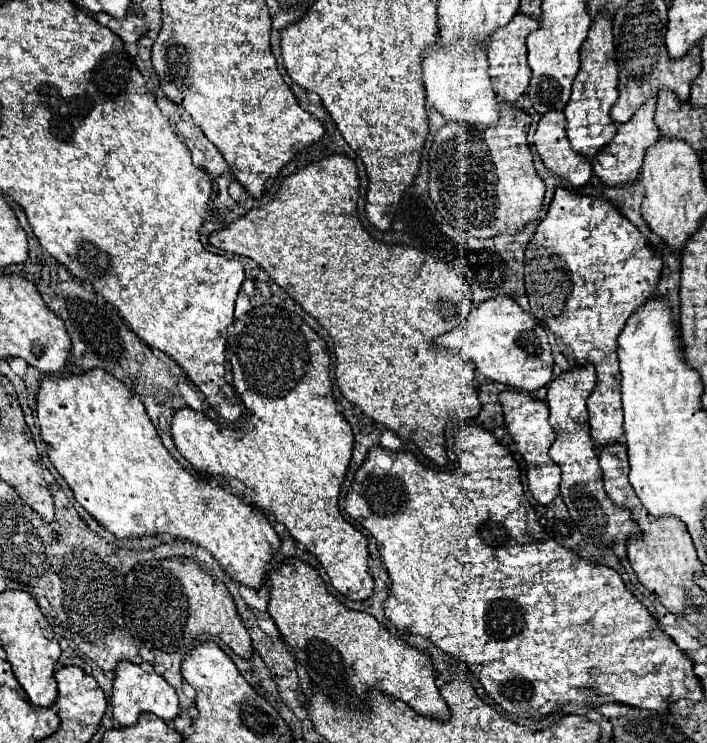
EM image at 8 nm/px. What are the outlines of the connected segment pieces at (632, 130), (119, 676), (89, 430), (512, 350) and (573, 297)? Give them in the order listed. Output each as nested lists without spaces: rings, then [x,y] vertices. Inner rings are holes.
[[[647,99],[647,103],[643,103],[639,107],[637,115],[633,115],[627,123],[623,123],[623,125],[617,127],[617,135],[611,139],[611,143],[605,145],[602,151],[596,156],[596,159],[593,159],[593,173],[605,185],[613,187],[613,185],[625,185],[625,183],[635,183],[637,181],[645,149],[649,145],[657,143],[657,139],[661,137],[661,131],[659,131],[659,127],[653,121],[655,105],[657,105],[657,99]]]
[[[121,661],[115,667],[115,679],[113,679],[113,695],[111,695],[111,705],[113,705],[113,719],[121,727],[129,727],[137,723],[139,715],[143,711],[159,715],[163,721],[171,721],[179,715],[179,699],[175,689],[157,673],[147,673],[139,665],[131,661]]]
[[[103,369],[57,379],[43,377],[37,391],[37,419],[43,441],[61,443],[61,469],[57,471],[75,493],[75,499],[95,499],[95,519],[101,525],[109,529],[121,527],[121,537],[167,535],[193,541],[195,545],[205,547],[231,579],[253,589],[259,589],[265,583],[265,565],[269,563],[271,553],[281,547],[279,535],[261,511],[223,487],[211,485],[207,479],[197,479],[183,469],[163,447],[141,397],[125,383],[113,379],[113,375]]]
[[[497,295],[473,307],[471,315],[453,331],[435,339],[437,347],[457,349],[467,355],[485,377],[523,391],[537,391],[551,383],[553,355],[547,331],[527,315],[511,297]]]
[[[557,185],[553,201],[535,229],[525,249],[525,287],[531,313],[555,333],[561,353],[575,365],[591,361],[597,371],[597,387],[587,399],[591,437],[599,445],[613,443],[623,435],[623,407],[621,407],[621,371],[617,363],[617,335],[623,331],[629,315],[647,303],[653,295],[663,269],[661,255],[655,253],[641,231],[629,223],[617,205],[607,199],[581,195],[571,187]]]

